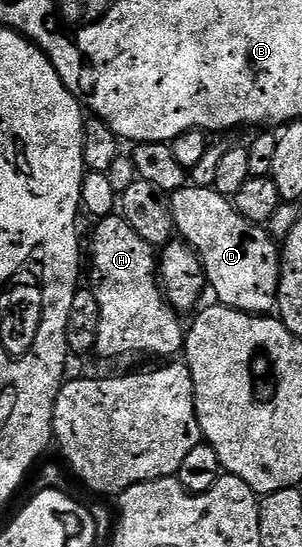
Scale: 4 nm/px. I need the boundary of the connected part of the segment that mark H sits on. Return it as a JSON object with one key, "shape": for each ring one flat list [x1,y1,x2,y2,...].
{"shape":[[111,215,101,218,97,222,98,225,94,229,94,266,89,266,88,277,94,280,94,297,98,300,98,338,95,339,94,345,98,348,98,353,102,357,162,357,158,359,174,359,174,357,183,352,184,349,184,321,176,312,173,305,164,303,164,289,160,284,159,262,156,260,155,246,148,244,144,239,140,239,140,235,136,235,136,231,127,223,125,217,121,215]]}

